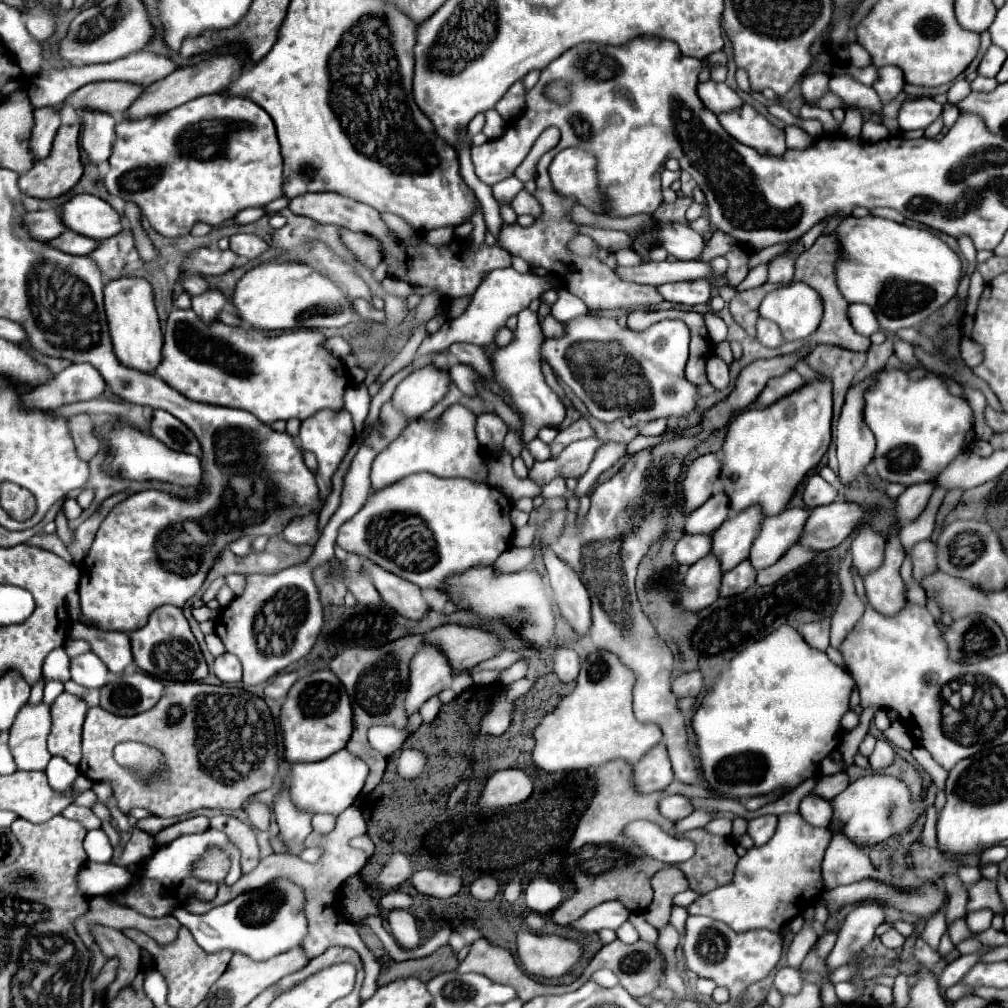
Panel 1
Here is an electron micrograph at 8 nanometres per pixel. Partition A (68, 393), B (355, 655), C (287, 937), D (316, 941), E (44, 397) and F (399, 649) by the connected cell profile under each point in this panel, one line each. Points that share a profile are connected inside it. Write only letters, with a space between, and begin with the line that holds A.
A E
B F
C
D

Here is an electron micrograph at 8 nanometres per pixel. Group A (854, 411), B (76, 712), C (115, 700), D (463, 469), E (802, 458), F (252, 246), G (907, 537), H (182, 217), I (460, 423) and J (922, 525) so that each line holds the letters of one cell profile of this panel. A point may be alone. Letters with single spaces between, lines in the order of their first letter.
A
B
C
D I
E
F
G J
H

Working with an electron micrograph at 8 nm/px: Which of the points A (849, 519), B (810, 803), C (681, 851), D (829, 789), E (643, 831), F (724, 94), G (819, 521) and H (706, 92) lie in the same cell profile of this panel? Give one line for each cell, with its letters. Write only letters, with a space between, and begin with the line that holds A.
A G
B
C E
D
F H

